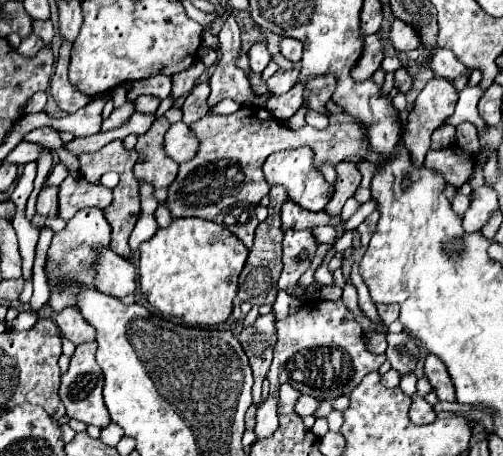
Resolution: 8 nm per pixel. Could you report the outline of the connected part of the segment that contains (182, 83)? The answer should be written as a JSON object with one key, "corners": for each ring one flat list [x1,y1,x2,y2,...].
{"corners":[[194,61,194,65,192,65,186,73,178,73,178,77,172,77,172,81,174,81,174,87,172,87,174,97,178,99,178,97,182,97,182,95,188,95,188,91,194,87,196,79,204,73,204,69,206,69,204,63]]}

